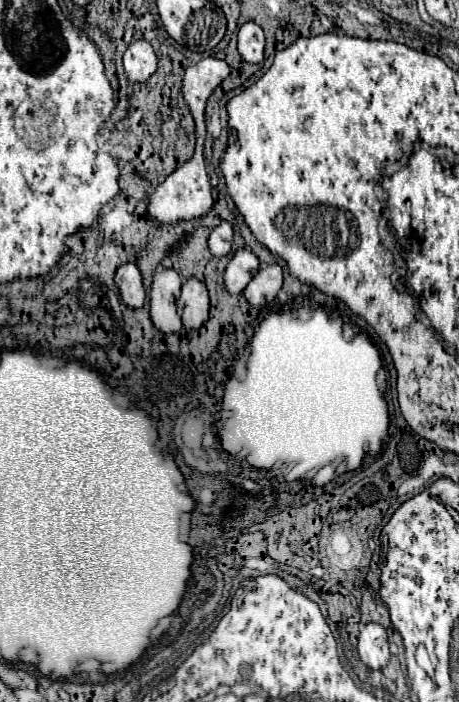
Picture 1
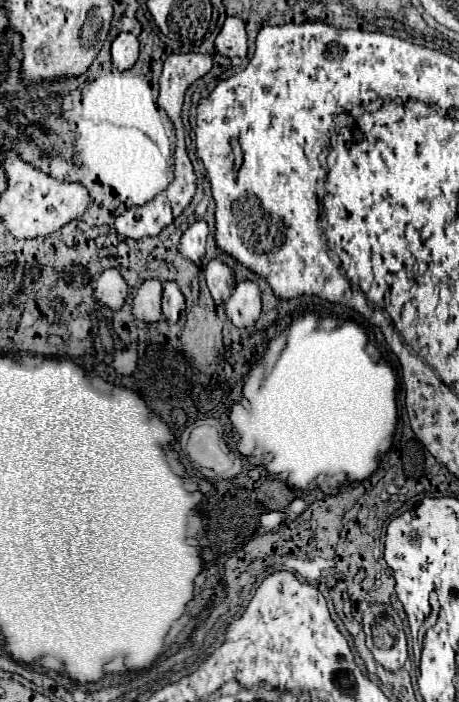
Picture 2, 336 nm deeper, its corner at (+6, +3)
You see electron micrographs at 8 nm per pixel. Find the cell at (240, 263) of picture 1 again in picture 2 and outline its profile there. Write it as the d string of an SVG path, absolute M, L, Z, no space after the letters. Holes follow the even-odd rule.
M211 260L205 266L205 280L215 304L225 304L225 300L231 296L235 288L233 270L221 260Z

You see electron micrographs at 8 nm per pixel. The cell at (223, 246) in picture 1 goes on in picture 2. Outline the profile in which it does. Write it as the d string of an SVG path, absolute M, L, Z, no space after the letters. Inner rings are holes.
M199 220L199 222L191 224L191 226L181 234L181 240L179 240L179 244L177 244L179 252L181 252L187 260L199 264L199 262L203 260L203 256L205 256L205 238L207 238L207 234L209 234L209 228L207 228L207 222L205 222L205 220Z

